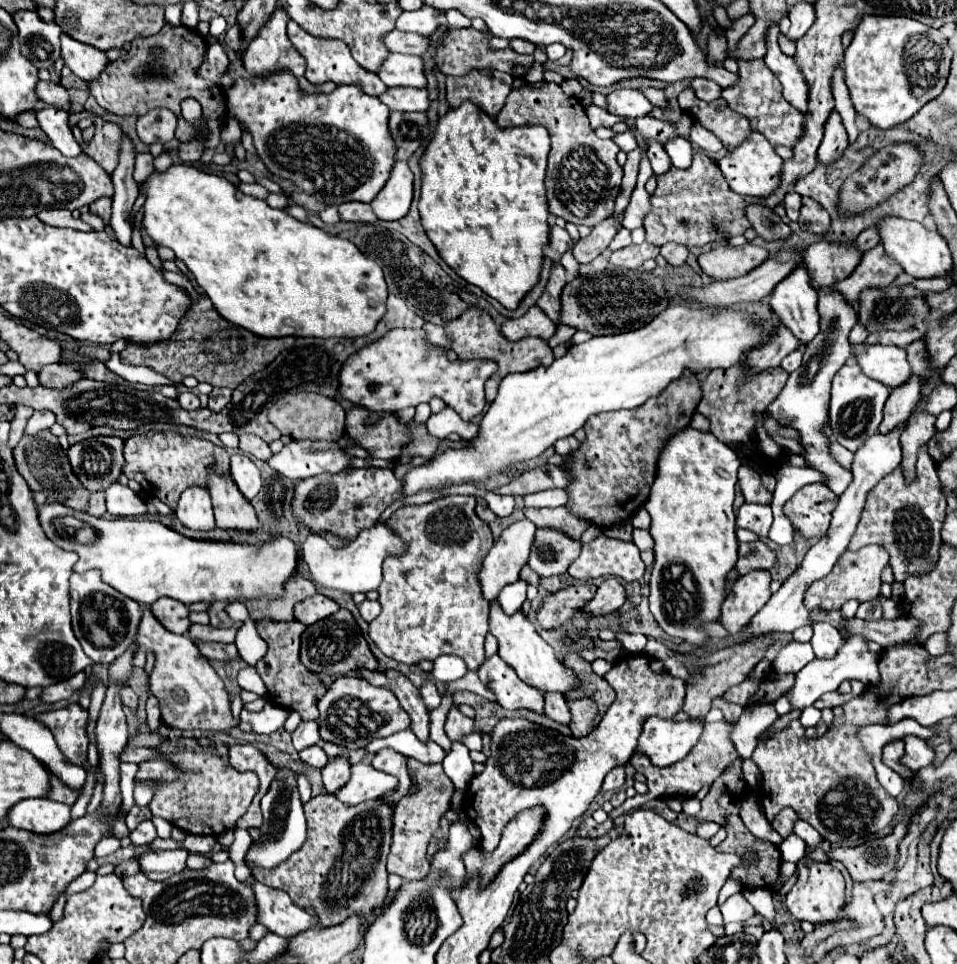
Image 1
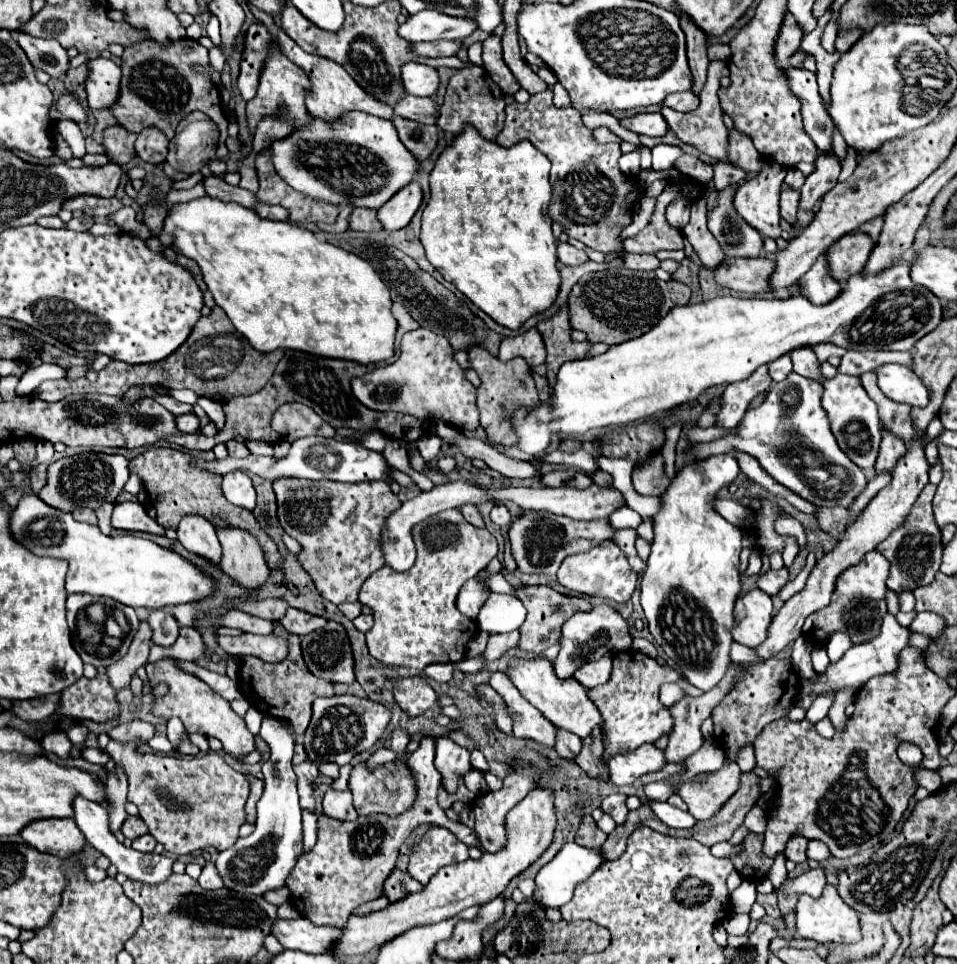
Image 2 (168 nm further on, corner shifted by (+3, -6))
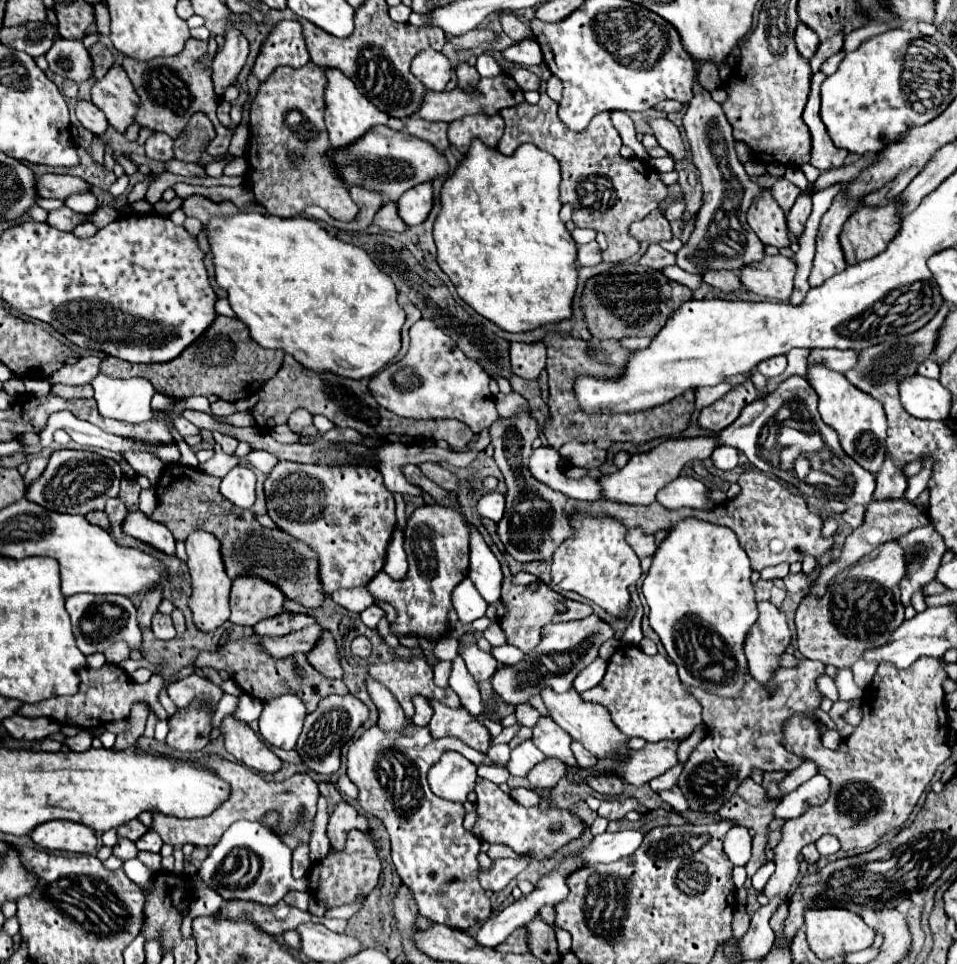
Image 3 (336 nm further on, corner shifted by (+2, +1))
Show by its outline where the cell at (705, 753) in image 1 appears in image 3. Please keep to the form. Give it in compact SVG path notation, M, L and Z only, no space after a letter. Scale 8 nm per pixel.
M751 778L745 780L745 784L741 784L741 788L737 790L737 796L733 796L733 800L729 804L725 804L725 808L721 808L719 816L721 818L729 818L735 820L739 826L745 828L753 828L756 835L752 839L752 855L747 862L747 874L753 876L763 864L767 864L765 858L765 847L767 844L767 828L771 824L773 810L779 804L779 800L773 800L767 796L765 788L755 784Z

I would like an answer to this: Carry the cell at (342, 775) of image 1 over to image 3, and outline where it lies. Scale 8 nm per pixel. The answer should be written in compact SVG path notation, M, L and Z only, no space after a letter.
M339 802L327 824L327 836L329 836L329 844L333 850L341 852L345 848L349 830L367 832L367 820L363 816L359 816L357 810L353 806L349 806L347 802Z

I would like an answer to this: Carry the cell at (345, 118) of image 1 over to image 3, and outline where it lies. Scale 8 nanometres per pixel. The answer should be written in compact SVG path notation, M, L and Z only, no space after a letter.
M385 126L371 128L371 132L367 132L361 140L345 150L335 150L335 160L339 174L347 184L373 188L391 200L397 200L403 192L417 184L431 182L439 176L447 176L449 172L449 164L437 148L425 140L409 136L407 132L393 132Z

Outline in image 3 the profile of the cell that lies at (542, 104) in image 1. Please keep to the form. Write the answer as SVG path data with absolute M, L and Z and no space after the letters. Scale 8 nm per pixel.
M545 92L535 106L519 104L517 108L505 108L499 114L505 120L505 134L497 146L503 156L511 156L519 144L531 142L559 160L563 174L561 202L571 202L575 206L575 224L579 228L603 232L609 238L609 248L603 252L603 262L623 262L637 254L641 244L629 234L629 226L651 214L669 196L669 188L661 182L659 172L649 162L621 158L621 138L611 124L609 112L597 114L589 128L581 134L569 132L569 128L561 124L557 116L557 102L553 102Z

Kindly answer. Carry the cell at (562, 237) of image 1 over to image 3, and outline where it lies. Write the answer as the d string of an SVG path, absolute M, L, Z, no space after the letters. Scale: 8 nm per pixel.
M597 242L579 246L579 254L577 254L577 262L581 266L597 266L601 262L601 248Z

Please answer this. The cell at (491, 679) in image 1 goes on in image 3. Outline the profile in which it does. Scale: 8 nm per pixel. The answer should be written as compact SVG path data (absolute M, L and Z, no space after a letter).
M541 718L533 728L533 744L549 758L559 758L567 766L577 766L577 760L571 752L571 740L569 734L563 728L557 728L557 724L551 718Z

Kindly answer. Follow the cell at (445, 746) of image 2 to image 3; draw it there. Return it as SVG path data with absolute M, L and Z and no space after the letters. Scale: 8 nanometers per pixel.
M445 752L439 758L439 762L429 770L429 786L431 786L433 794L443 800L453 800L453 802L461 802L461 804L467 800L467 794L475 788L475 780L477 780L475 764L471 764L465 756L461 756L457 752Z

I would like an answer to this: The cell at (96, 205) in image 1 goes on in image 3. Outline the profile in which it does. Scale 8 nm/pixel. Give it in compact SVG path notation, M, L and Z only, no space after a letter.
M43 174L35 178L35 190L41 198L59 198L65 200L67 196L75 192L87 192L91 190L91 184L87 184L81 178L75 176L59 176L59 174Z

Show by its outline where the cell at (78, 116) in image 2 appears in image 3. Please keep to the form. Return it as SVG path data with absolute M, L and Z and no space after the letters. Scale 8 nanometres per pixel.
M79 102L77 108L75 108L75 116L93 134L103 134L107 130L107 126L109 126L105 114L101 110L97 110L93 106L93 102Z

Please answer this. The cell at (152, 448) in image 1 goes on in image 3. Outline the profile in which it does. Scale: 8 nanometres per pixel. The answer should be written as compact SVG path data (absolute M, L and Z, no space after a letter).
M169 464L163 478L157 482L159 506L151 518L165 524L175 540L185 540L191 530L199 528L213 534L221 542L221 556L225 572L231 580L237 576L255 576L273 586L277 586L289 600L305 608L321 608L327 594L321 588L317 554L301 540L289 536L283 530L263 528L251 510L241 510L219 494L219 478L207 476L197 468L187 468L181 464Z

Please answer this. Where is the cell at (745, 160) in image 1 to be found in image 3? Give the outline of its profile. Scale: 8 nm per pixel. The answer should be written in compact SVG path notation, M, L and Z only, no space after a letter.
M765 190L763 196L757 198L757 202L749 208L747 220L763 244L775 248L791 244L787 236L787 216L779 208L779 204L771 198L769 190Z

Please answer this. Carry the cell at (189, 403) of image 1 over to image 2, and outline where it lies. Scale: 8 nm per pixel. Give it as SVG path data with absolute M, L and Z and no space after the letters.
M194 413L178 415L178 417L176 417L176 423L178 423L180 431L184 431L184 433L192 433L192 431L198 431L198 429L200 429L200 419L198 419L198 415L194 415Z

